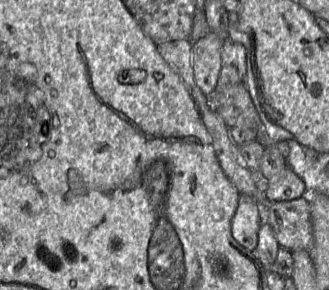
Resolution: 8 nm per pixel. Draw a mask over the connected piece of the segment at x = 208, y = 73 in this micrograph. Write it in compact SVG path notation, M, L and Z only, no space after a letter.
M209 31L192 43L192 65L197 85L210 96L217 85L221 71L221 51L224 40Z

